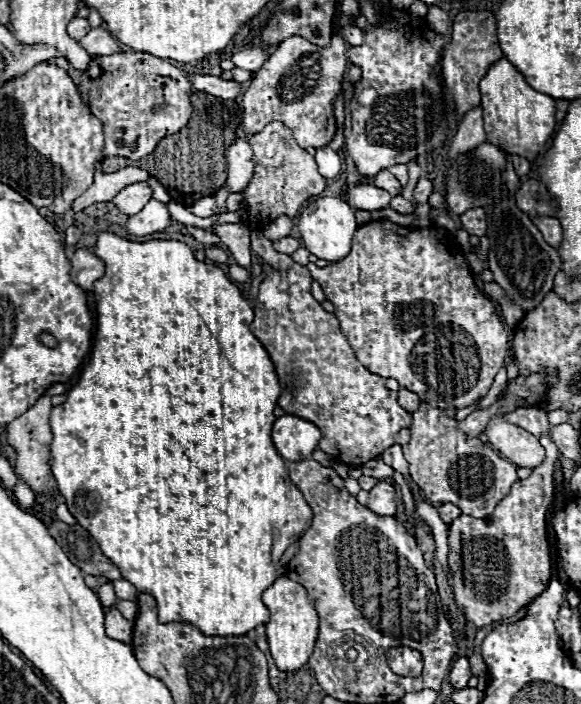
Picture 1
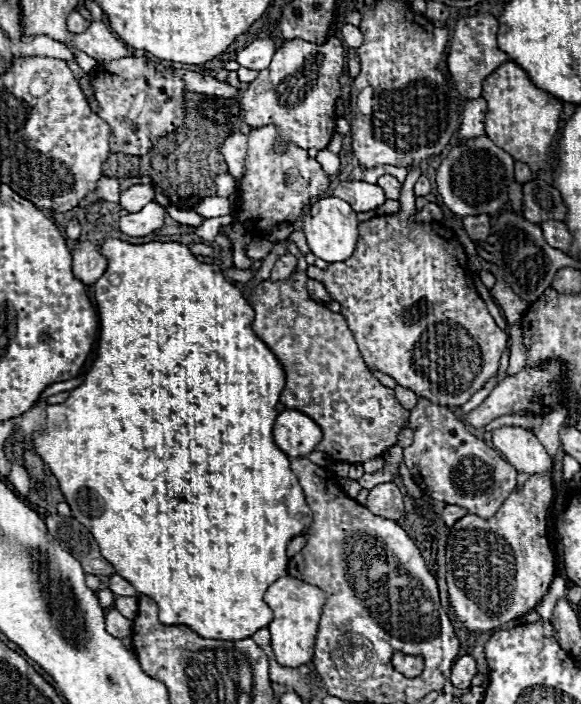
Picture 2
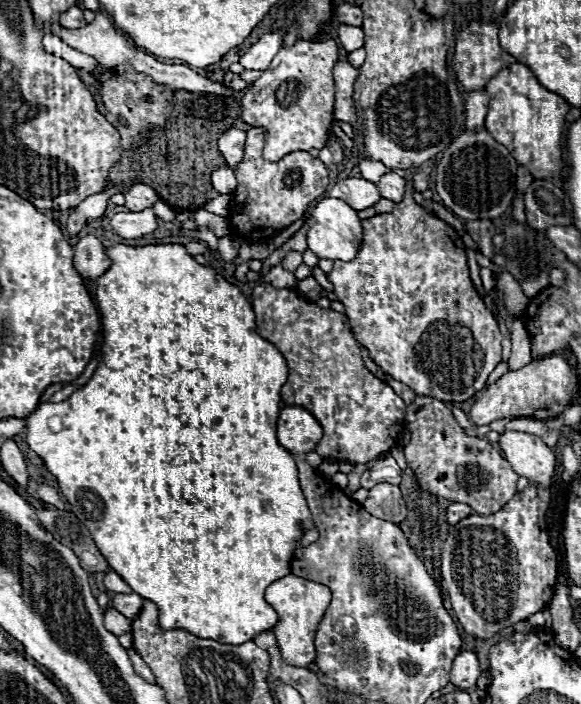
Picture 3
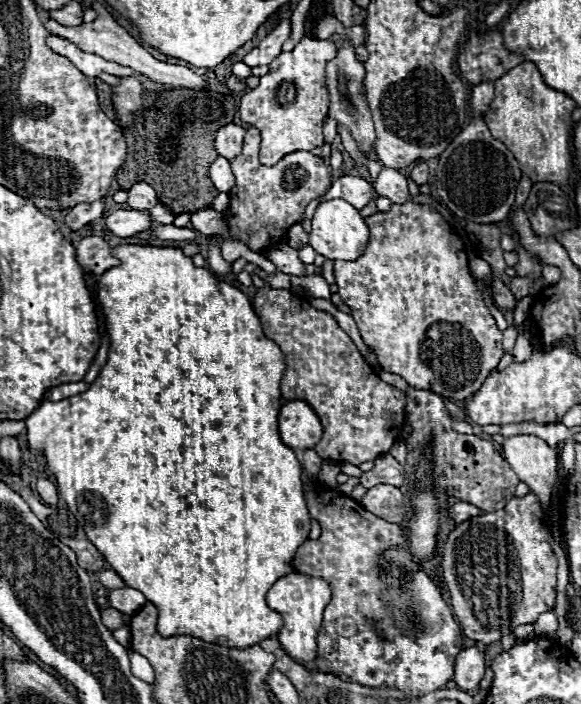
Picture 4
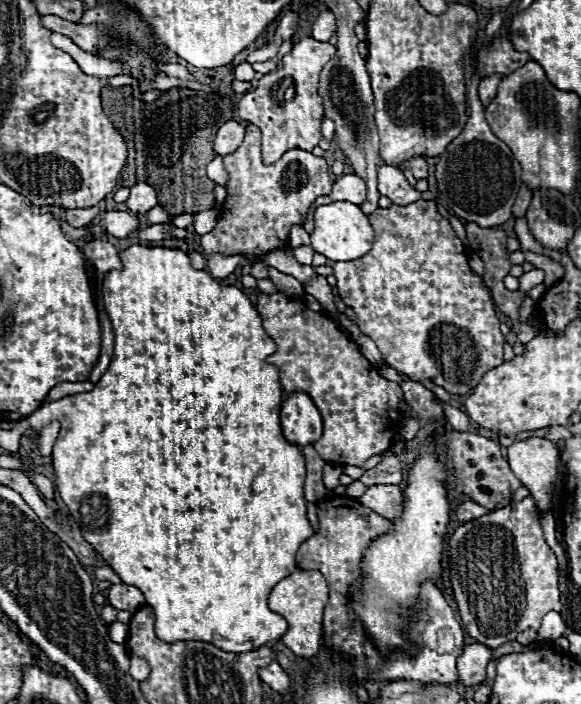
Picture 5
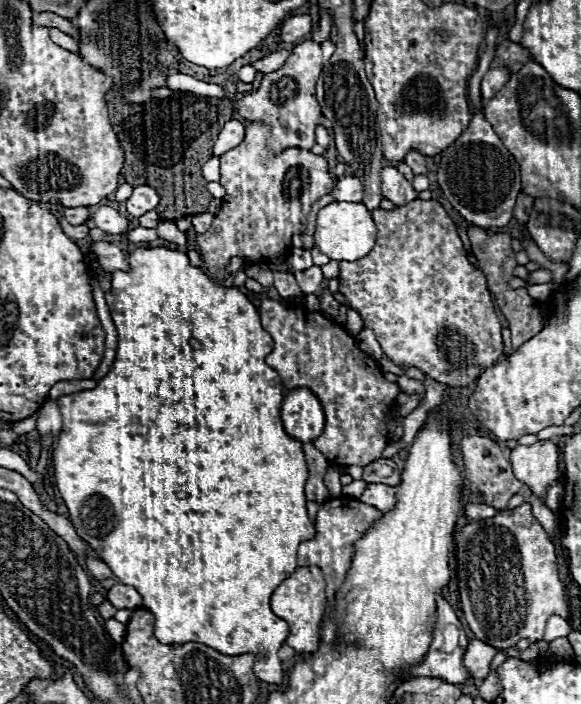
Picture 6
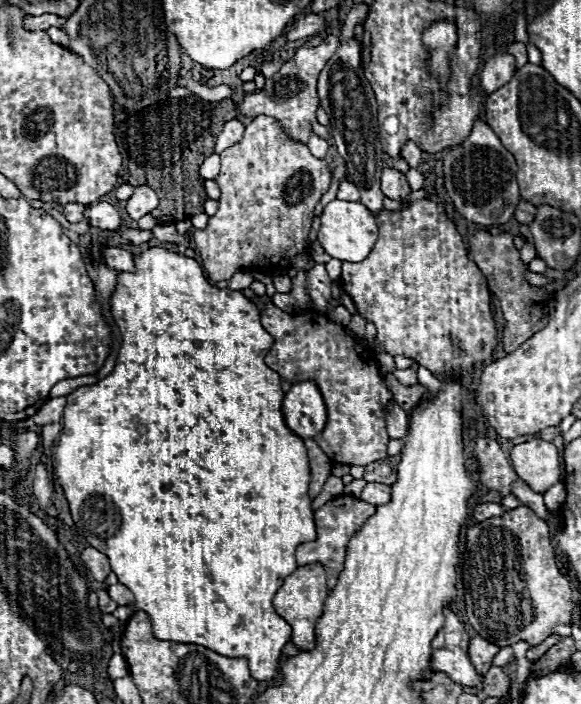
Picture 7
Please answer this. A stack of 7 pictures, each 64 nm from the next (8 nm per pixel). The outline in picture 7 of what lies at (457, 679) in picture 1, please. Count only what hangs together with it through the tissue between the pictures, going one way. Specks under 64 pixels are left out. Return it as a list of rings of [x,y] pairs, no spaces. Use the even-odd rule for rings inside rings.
[[[476,636],[476,638],[470,640],[470,650],[468,650],[470,662],[472,662],[472,666],[480,674],[486,674],[488,672],[488,668],[492,666],[492,658],[498,652],[500,652],[500,646],[494,646],[492,642],[488,642],[488,640],[480,638],[480,636]]]

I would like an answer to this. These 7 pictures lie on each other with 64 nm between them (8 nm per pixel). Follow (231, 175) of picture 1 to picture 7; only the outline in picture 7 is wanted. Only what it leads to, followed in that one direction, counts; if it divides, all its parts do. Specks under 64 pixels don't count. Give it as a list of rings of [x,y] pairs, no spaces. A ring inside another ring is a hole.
[[[232,118],[232,120],[228,120],[226,124],[224,124],[224,128],[222,128],[222,132],[220,132],[220,136],[218,136],[218,140],[216,140],[216,146],[214,146],[214,152],[216,154],[220,154],[222,150],[226,150],[228,146],[232,146],[234,142],[238,142],[240,138],[242,138],[242,134],[244,134],[244,124],[242,122],[238,122],[236,118]]]

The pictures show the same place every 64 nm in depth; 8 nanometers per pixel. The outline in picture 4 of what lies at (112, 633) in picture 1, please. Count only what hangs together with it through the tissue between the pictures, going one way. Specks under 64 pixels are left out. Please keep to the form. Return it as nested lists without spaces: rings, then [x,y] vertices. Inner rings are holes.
[[[114,608],[102,610],[102,622],[104,622],[104,626],[106,626],[108,630],[116,630],[116,628],[120,628],[120,626],[124,624],[122,614],[120,614],[118,610],[114,610]]]

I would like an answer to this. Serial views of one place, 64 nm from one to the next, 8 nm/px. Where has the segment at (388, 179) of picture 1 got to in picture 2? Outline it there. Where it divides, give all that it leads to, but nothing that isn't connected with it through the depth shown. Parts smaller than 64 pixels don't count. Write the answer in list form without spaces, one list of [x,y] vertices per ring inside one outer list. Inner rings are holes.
[[[390,174],[380,176],[380,178],[378,178],[378,186],[382,186],[386,198],[390,198],[390,200],[398,200],[398,198],[400,198],[400,188],[402,188],[402,184],[400,184],[394,176],[390,176]]]

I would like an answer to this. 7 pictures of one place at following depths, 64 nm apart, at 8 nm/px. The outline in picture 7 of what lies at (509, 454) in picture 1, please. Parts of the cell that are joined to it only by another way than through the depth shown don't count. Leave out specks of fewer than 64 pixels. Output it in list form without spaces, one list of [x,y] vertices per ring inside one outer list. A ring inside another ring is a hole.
[[[534,438],[530,442],[516,444],[510,458],[518,478],[522,478],[534,492],[544,494],[560,482],[558,452],[552,442]]]

